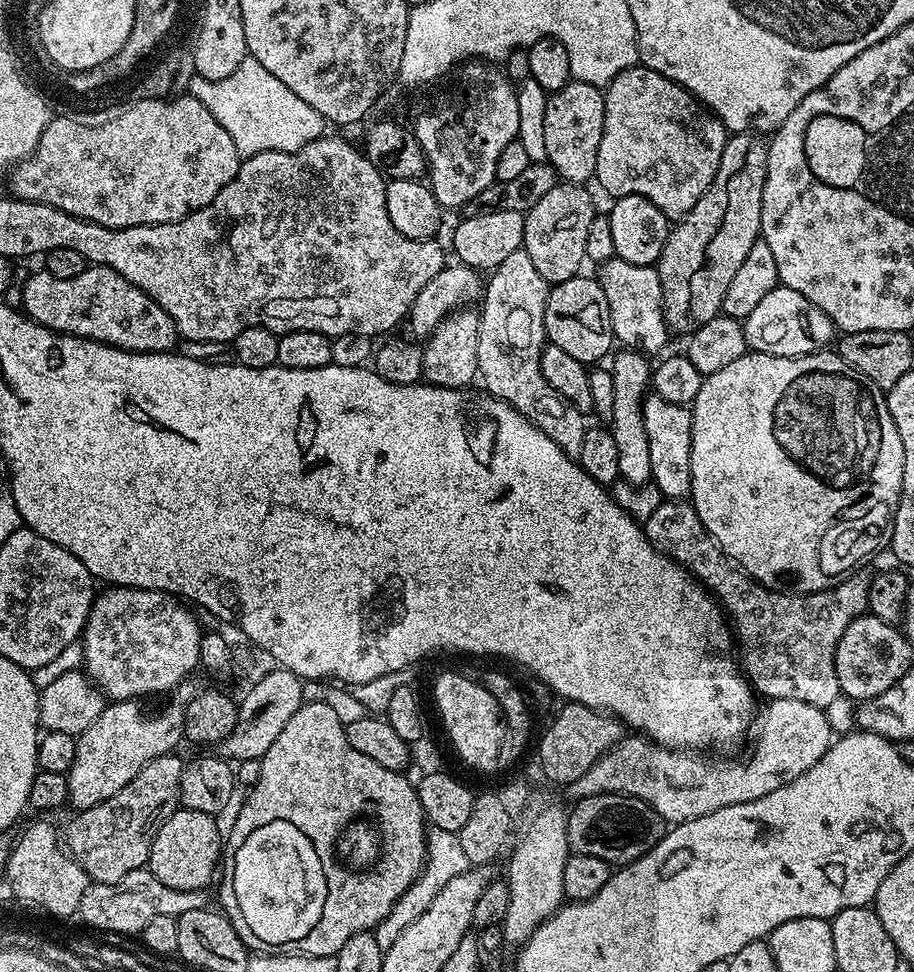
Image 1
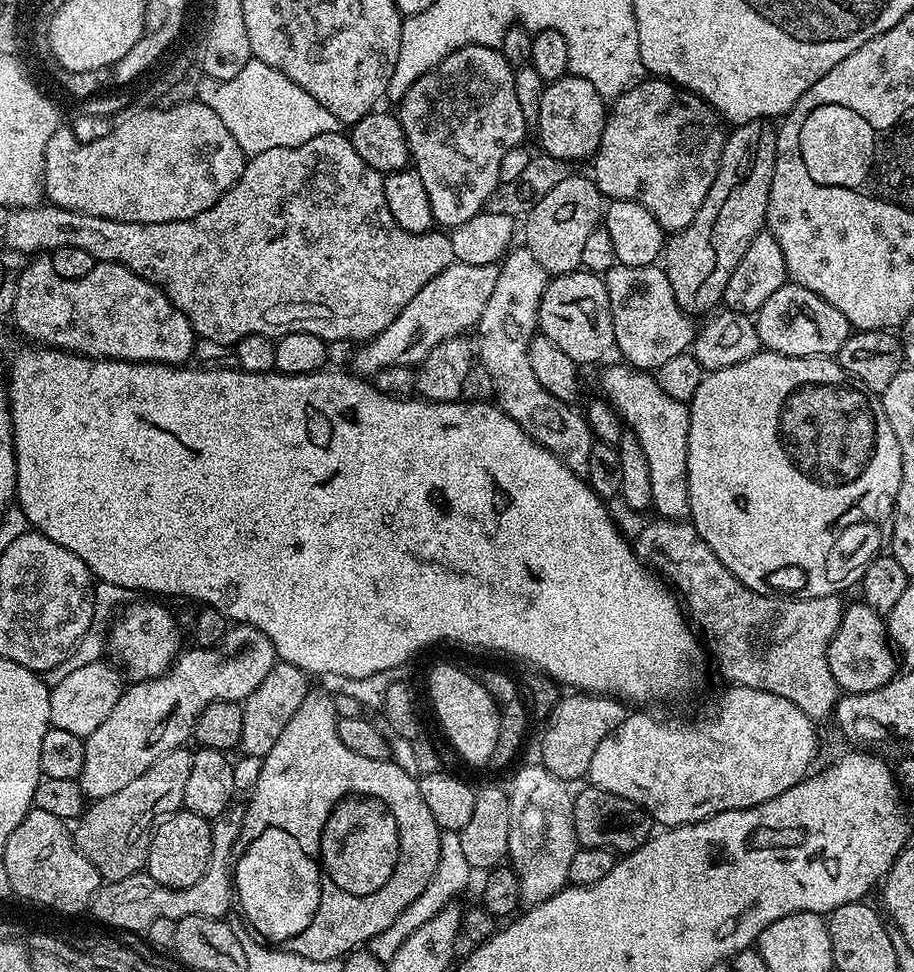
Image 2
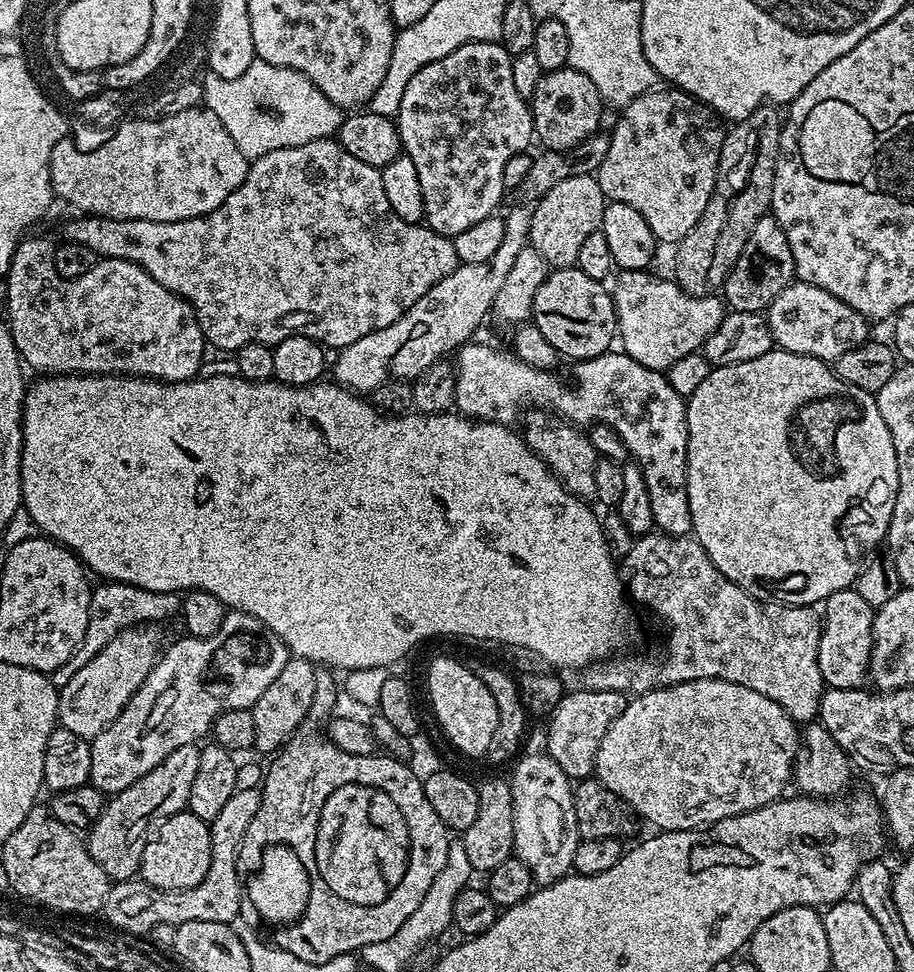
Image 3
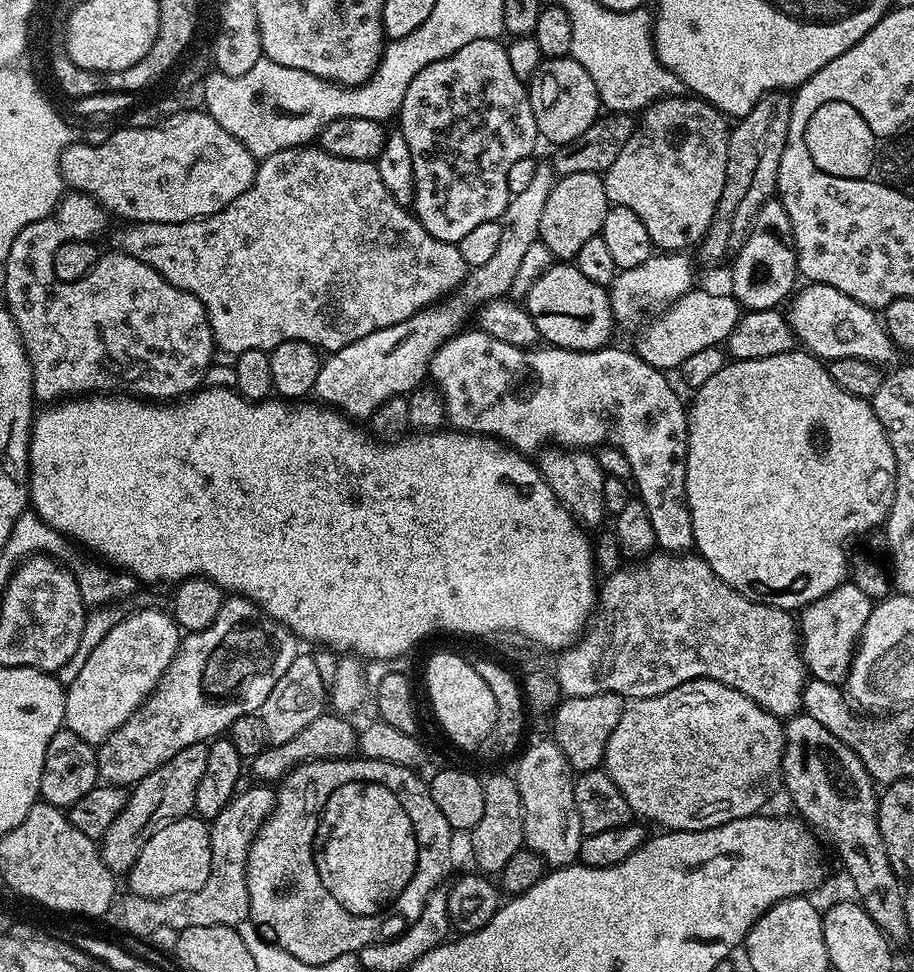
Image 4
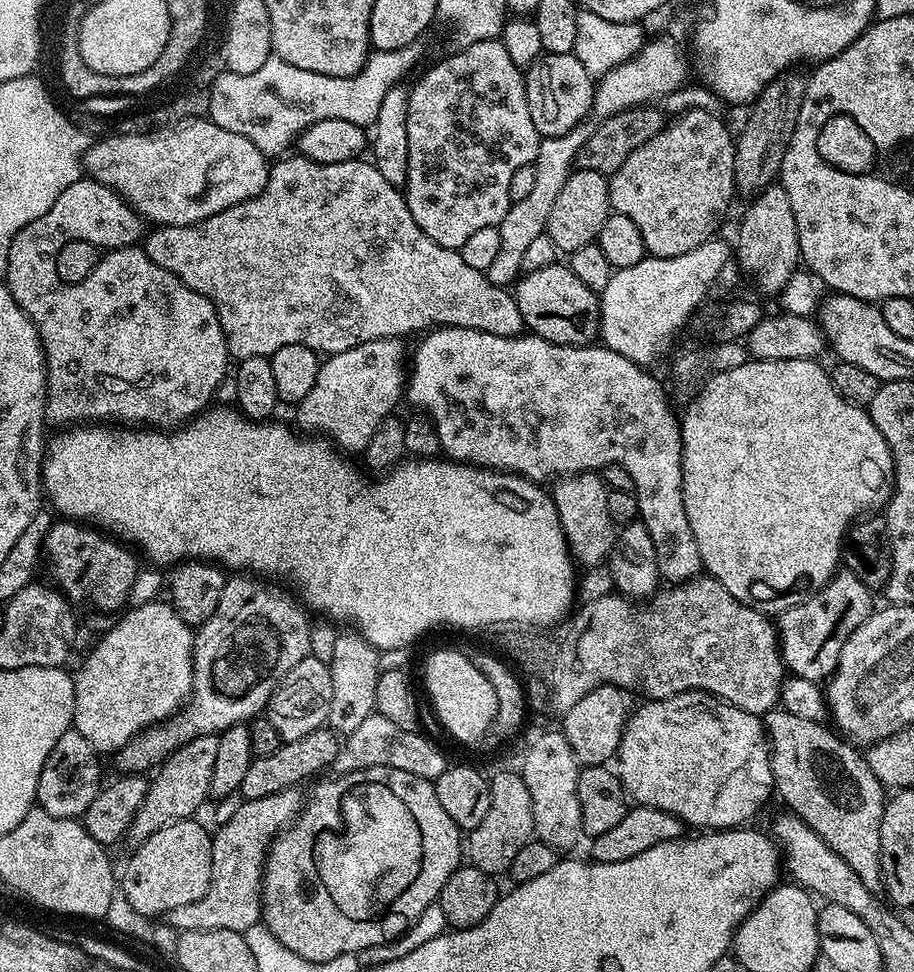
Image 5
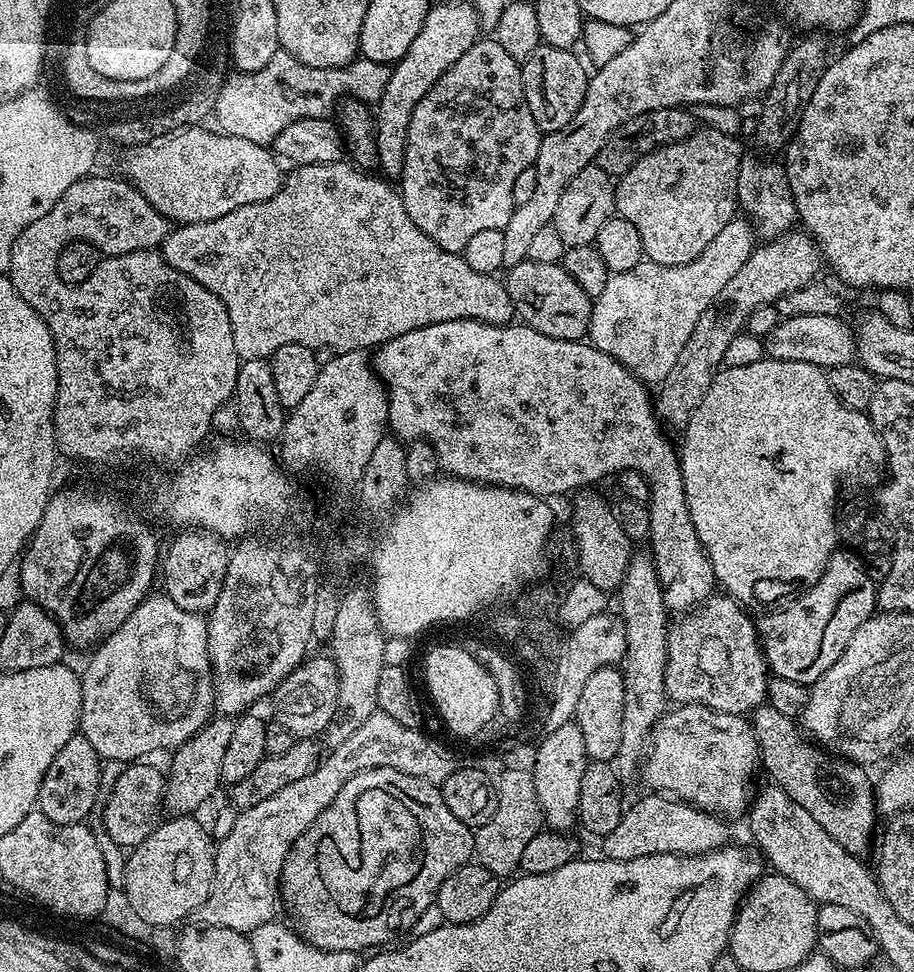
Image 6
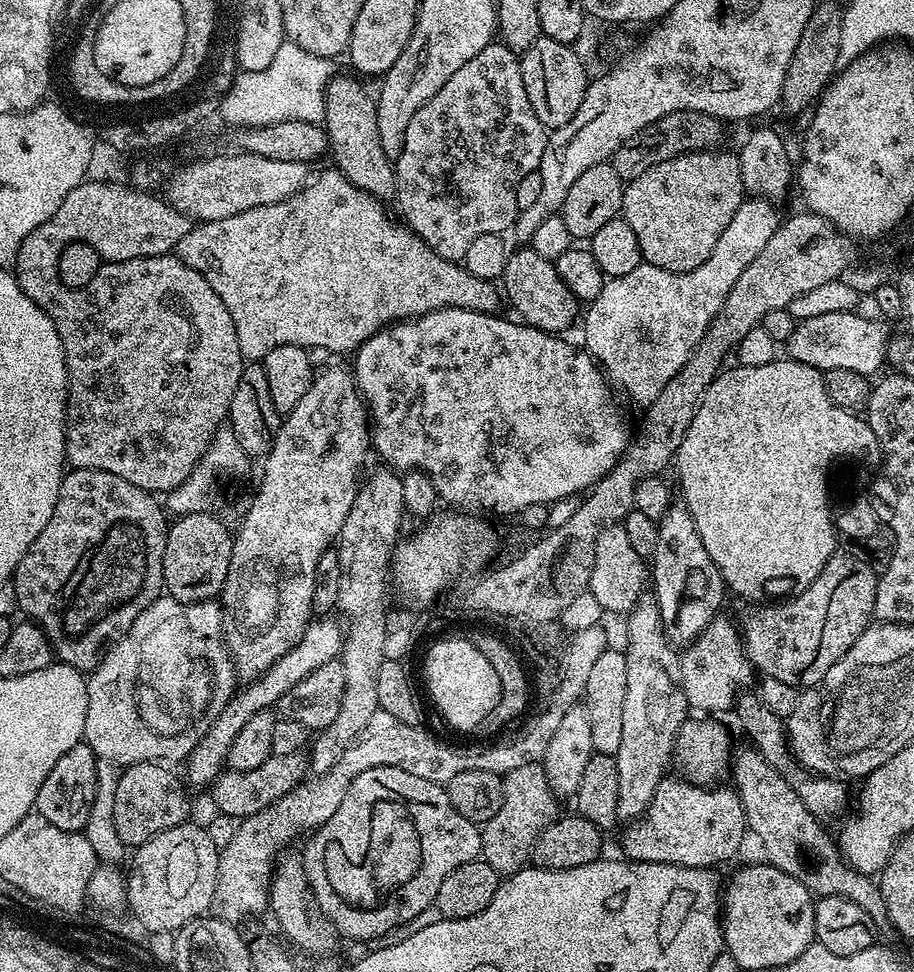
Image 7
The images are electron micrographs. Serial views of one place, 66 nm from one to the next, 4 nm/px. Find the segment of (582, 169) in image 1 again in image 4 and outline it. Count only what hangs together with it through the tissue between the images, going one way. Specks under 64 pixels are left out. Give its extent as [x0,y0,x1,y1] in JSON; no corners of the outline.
[526,55,601,146]

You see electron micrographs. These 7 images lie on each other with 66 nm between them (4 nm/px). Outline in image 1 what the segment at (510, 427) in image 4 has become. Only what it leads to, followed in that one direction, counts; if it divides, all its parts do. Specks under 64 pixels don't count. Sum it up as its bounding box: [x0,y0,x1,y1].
[644,394,692,500]

